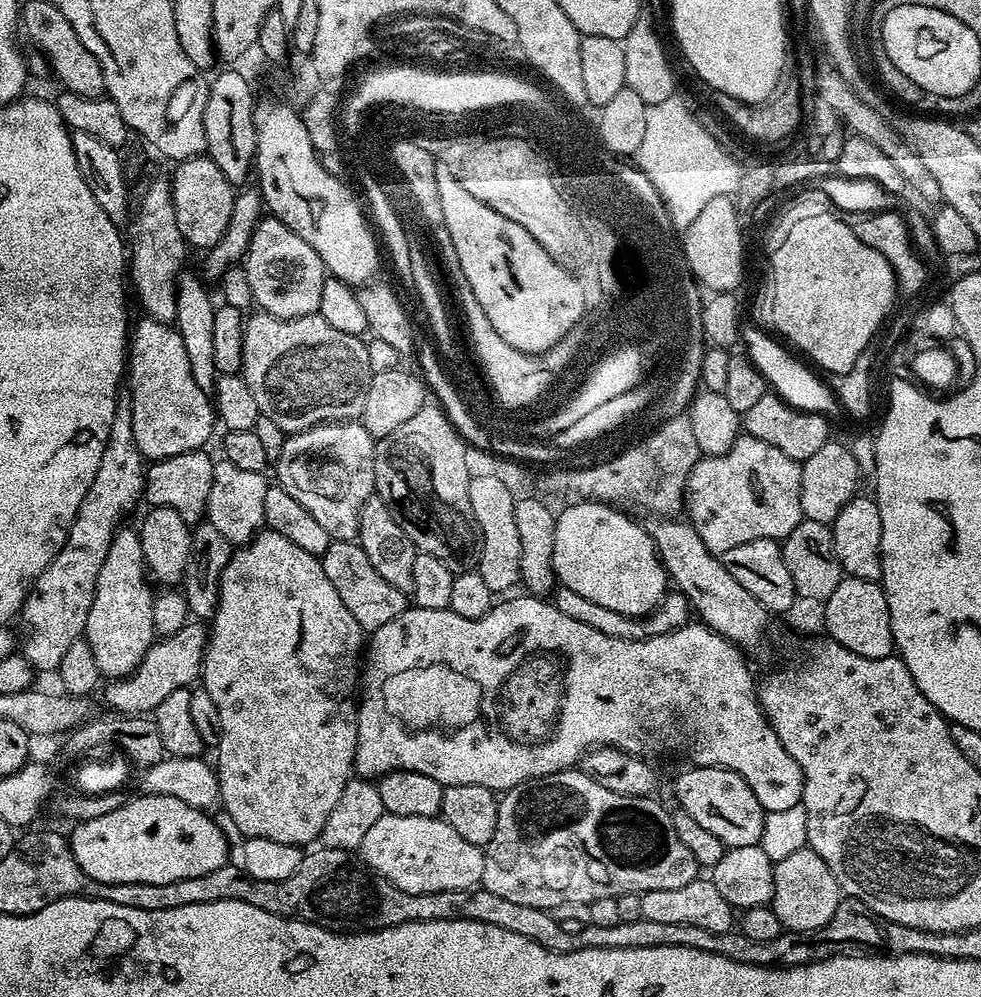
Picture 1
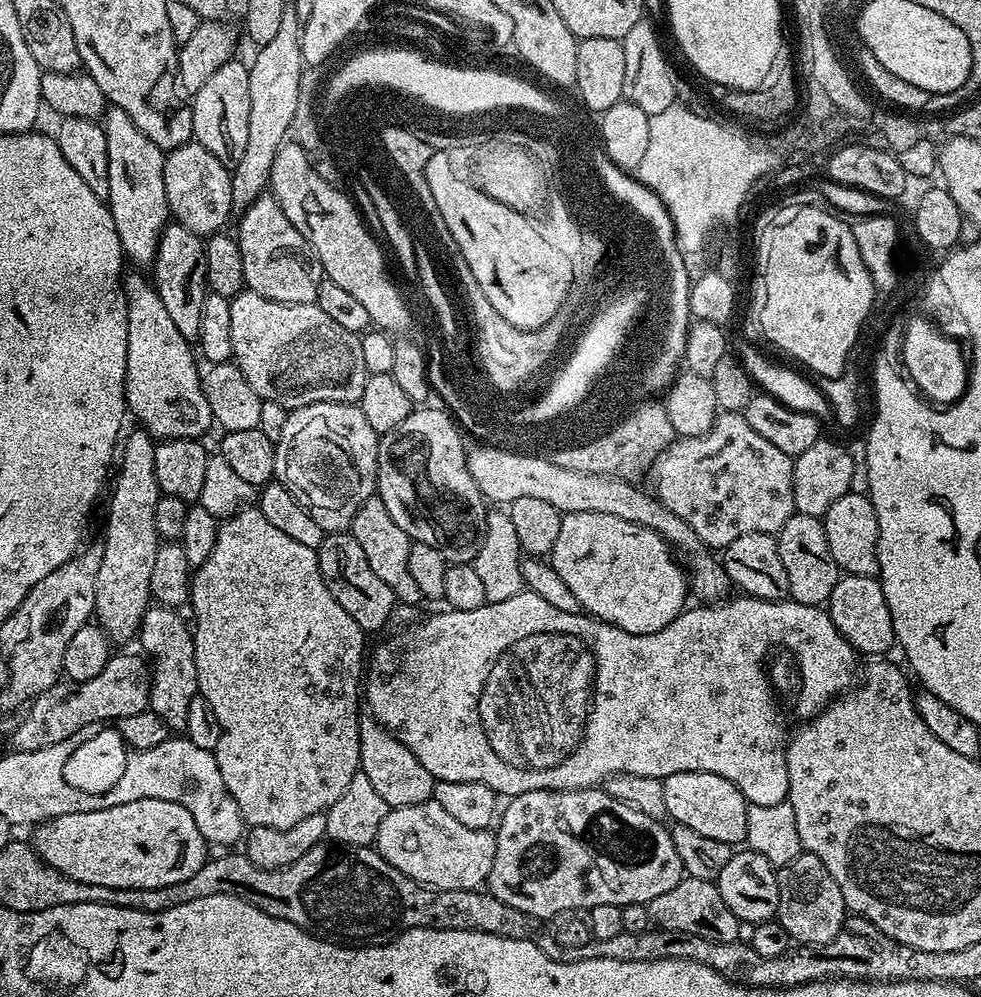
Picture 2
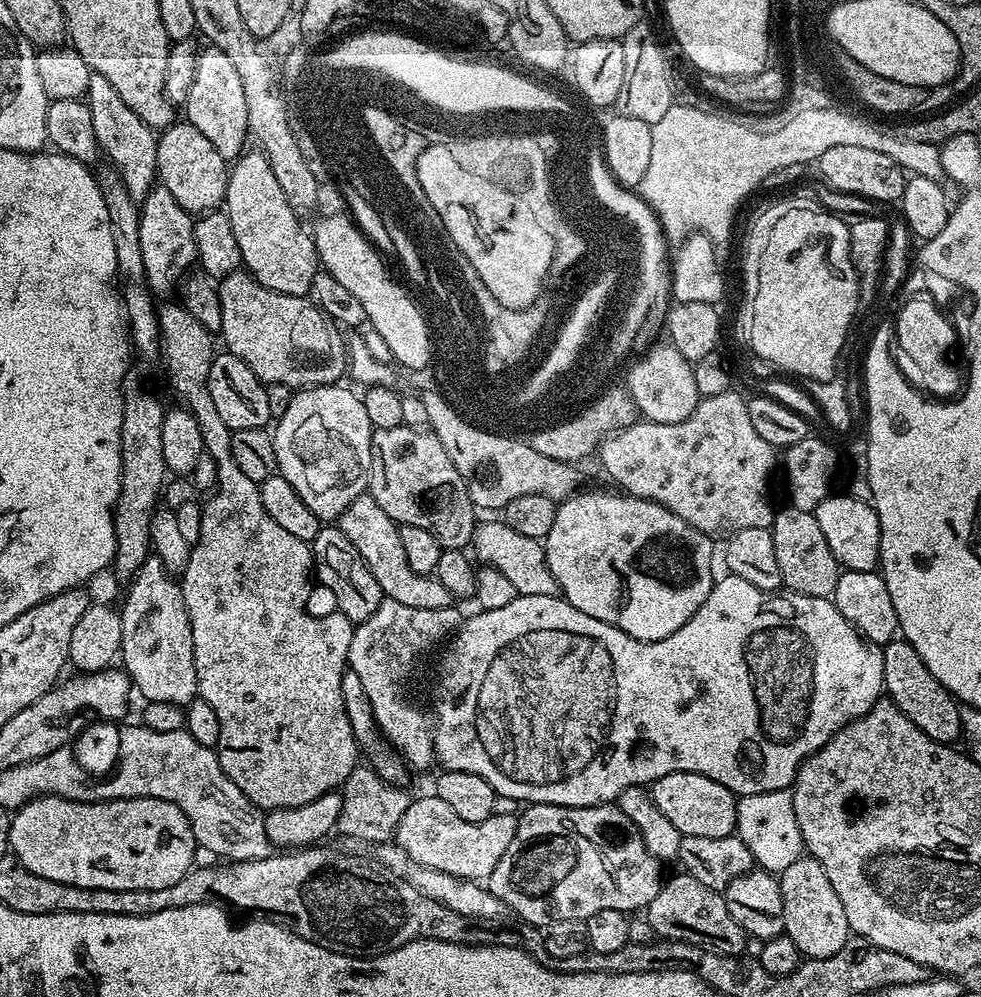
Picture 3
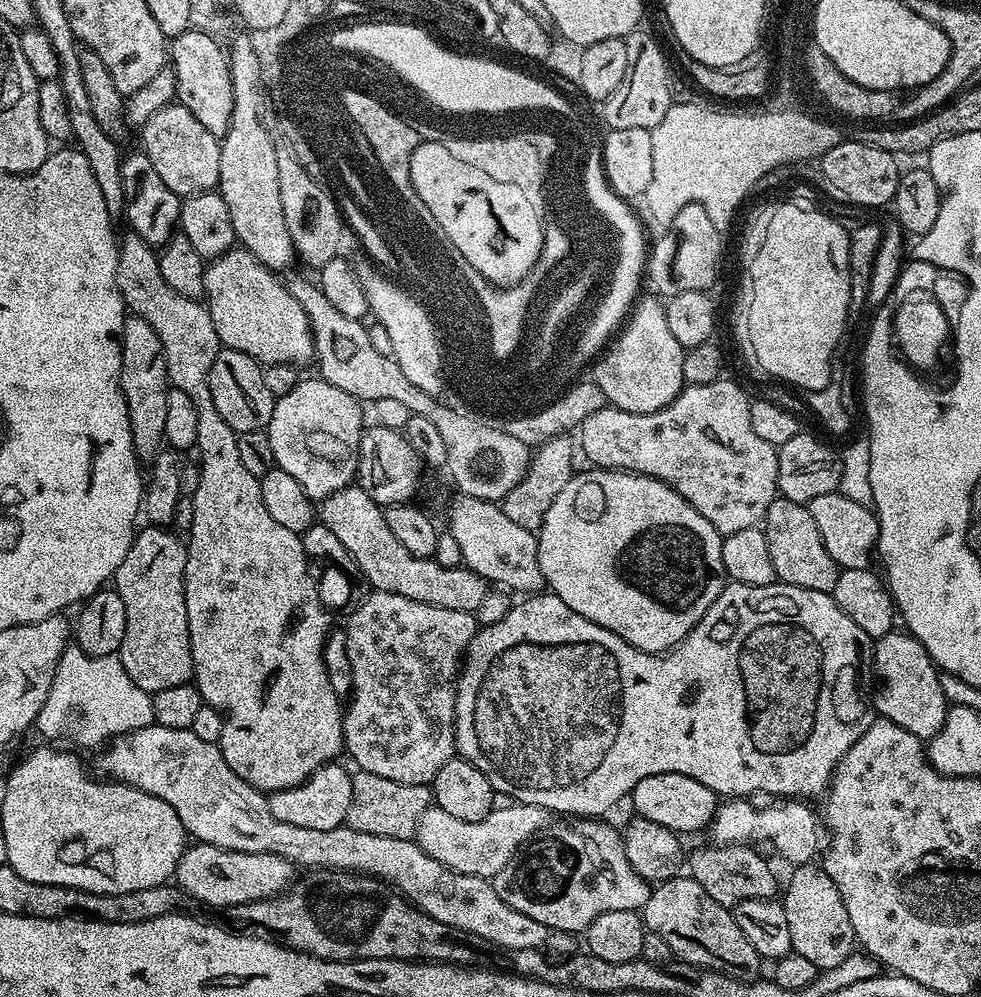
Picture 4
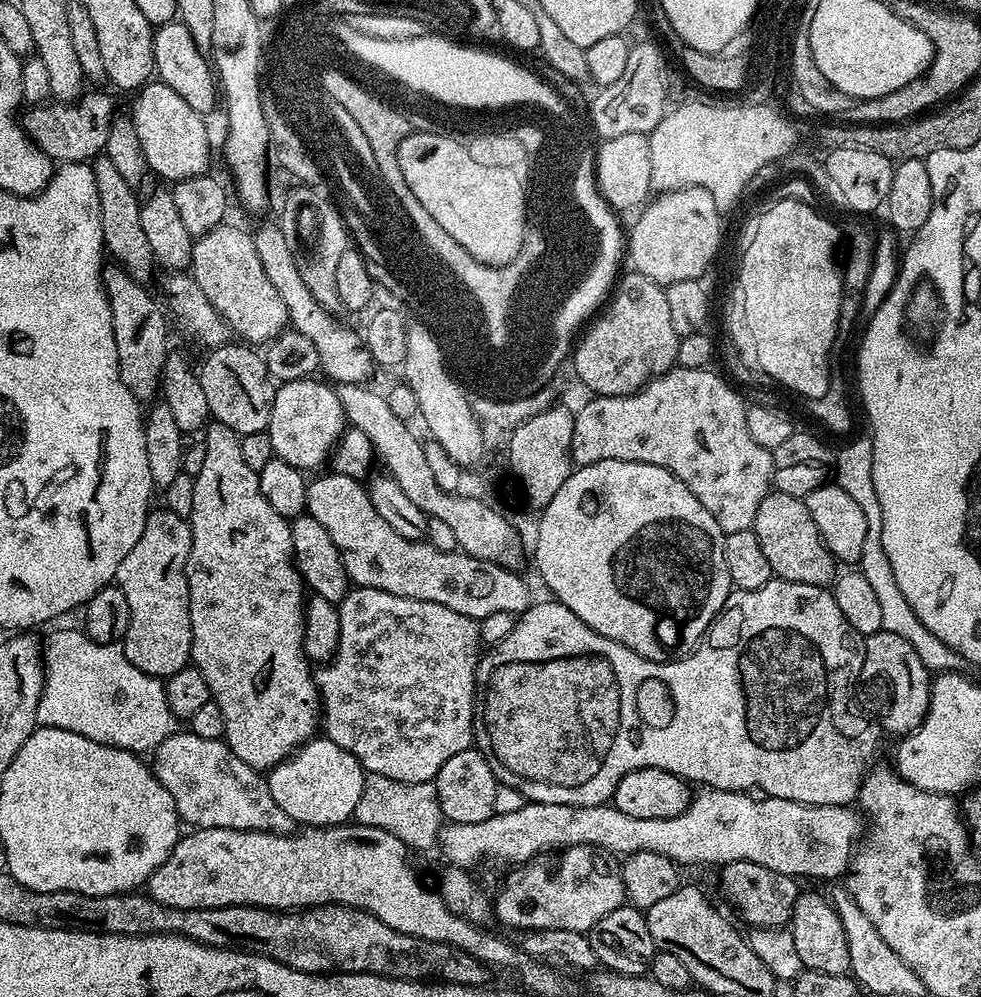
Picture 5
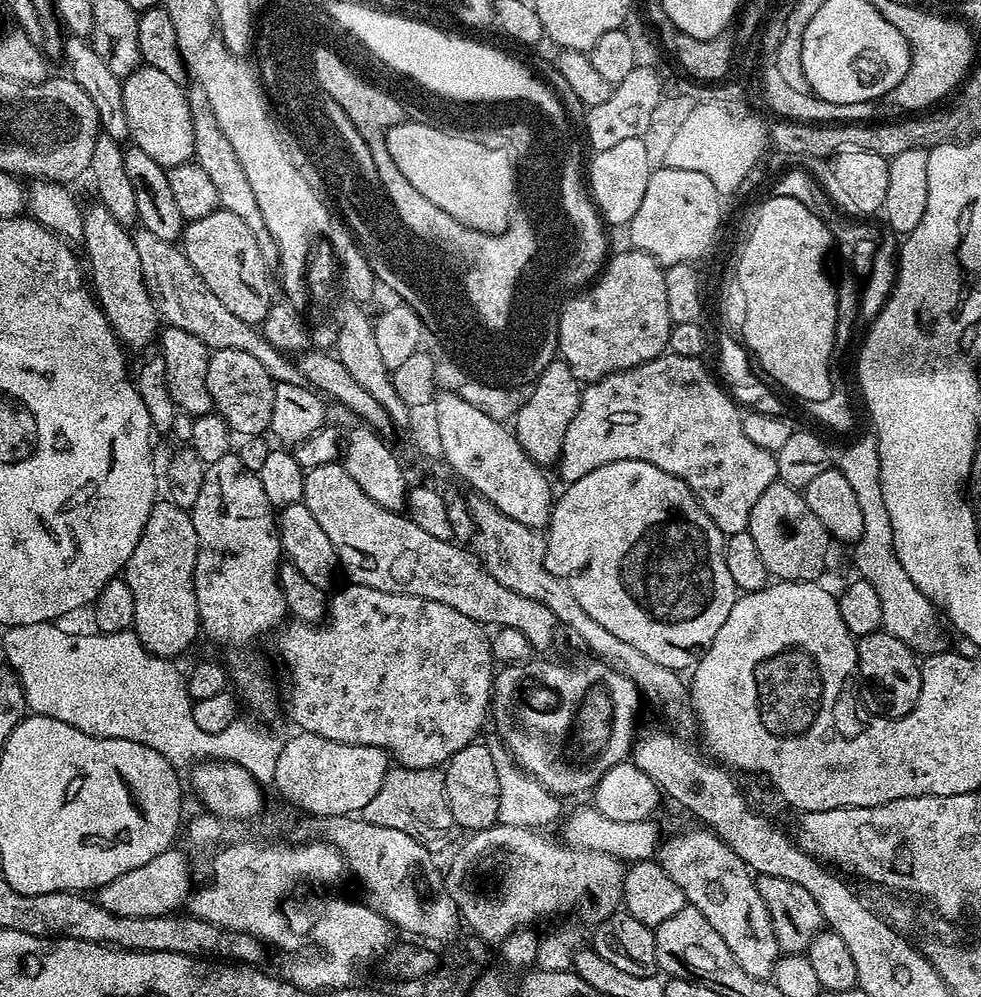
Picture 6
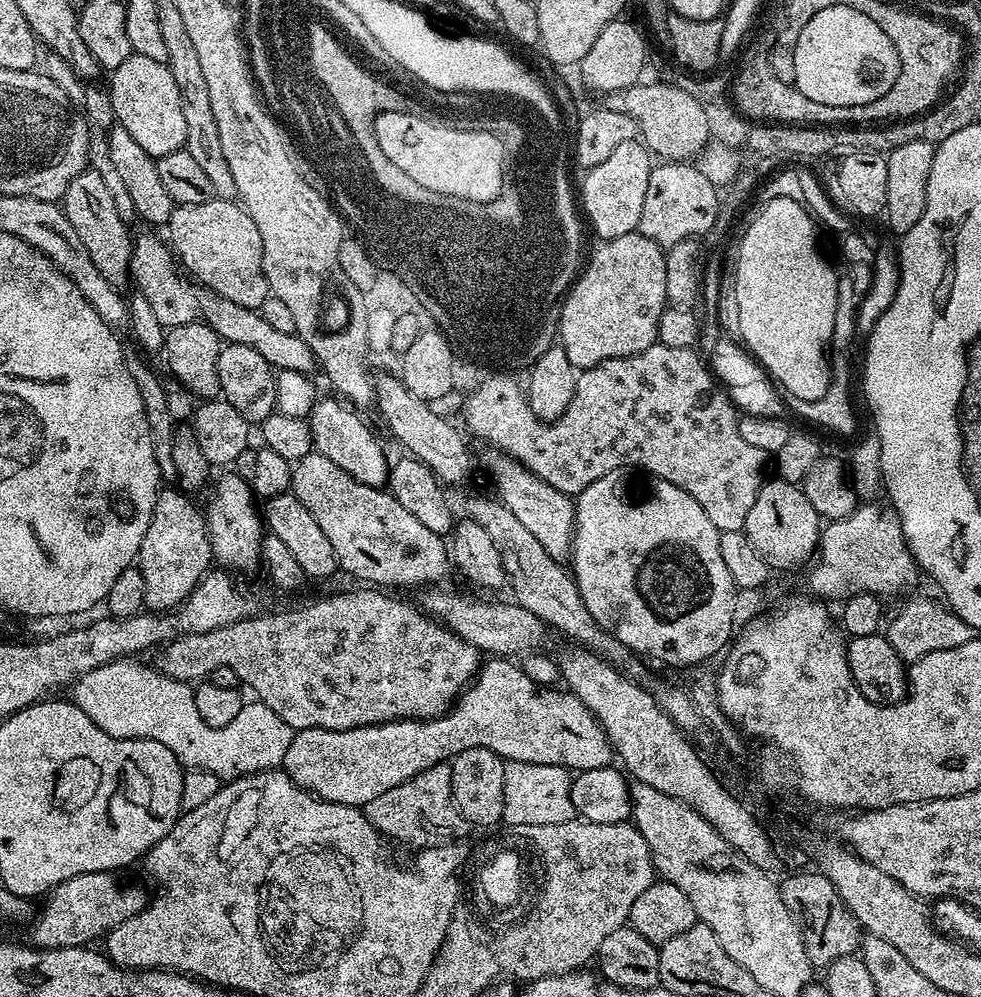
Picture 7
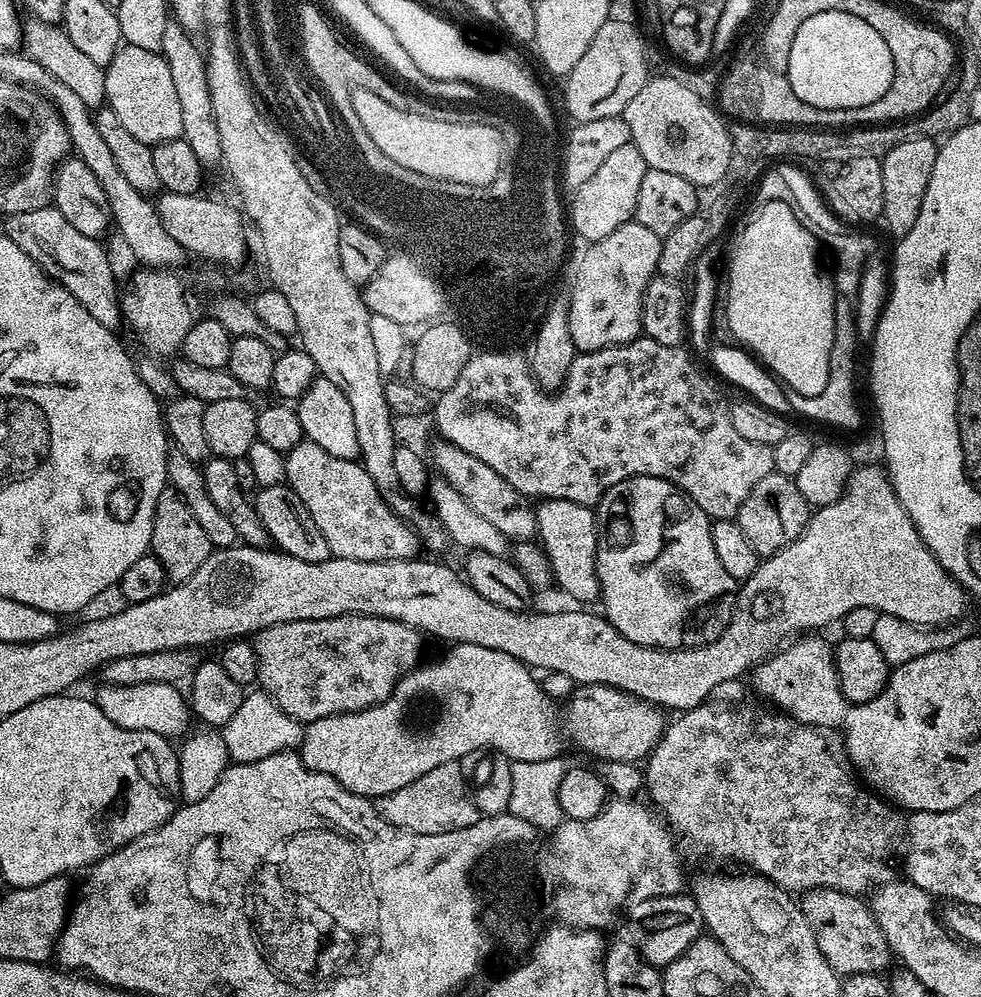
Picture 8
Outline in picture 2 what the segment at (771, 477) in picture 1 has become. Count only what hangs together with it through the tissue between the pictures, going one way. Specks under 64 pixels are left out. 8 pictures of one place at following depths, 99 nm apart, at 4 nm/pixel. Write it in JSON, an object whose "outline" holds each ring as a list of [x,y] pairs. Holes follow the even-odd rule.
{"outline":[[[720,412],[716,417],[714,426],[706,434],[677,438],[673,440],[672,445],[665,452],[661,452],[660,457],[653,462],[650,469],[650,477],[652,476],[653,484],[651,487],[654,489],[654,495],[667,508],[674,510],[674,514],[678,514],[678,518],[682,518],[682,522],[688,523],[694,530],[694,534],[698,534],[698,538],[704,545],[712,550],[723,550],[726,546],[730,546],[730,542],[734,542],[734,538],[742,538],[742,534],[754,534],[755,532],[775,534],[780,531],[782,526],[786,526],[786,518],[790,518],[792,513],[796,511],[794,506],[792,462],[793,457],[782,454],[782,450],[778,450],[778,446],[773,446],[771,442],[766,442],[766,438],[762,438],[762,434],[754,431],[750,426],[750,422],[746,422],[744,415],[738,412]]]}

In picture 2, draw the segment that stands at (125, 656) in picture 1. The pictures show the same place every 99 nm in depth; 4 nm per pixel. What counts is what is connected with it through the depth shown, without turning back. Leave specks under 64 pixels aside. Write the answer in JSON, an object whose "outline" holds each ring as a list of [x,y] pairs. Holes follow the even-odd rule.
{"outline":[[[133,428],[129,436],[127,433],[123,437],[118,448],[118,467],[114,472],[116,485],[108,500],[102,562],[98,566],[94,616],[112,642],[128,640],[131,636],[133,639],[139,633],[140,619],[152,600],[150,574],[154,571],[154,554],[162,543],[162,537],[157,534],[154,526],[154,509],[158,507],[162,495],[158,478],[154,478],[154,450],[157,441],[143,428]]]}

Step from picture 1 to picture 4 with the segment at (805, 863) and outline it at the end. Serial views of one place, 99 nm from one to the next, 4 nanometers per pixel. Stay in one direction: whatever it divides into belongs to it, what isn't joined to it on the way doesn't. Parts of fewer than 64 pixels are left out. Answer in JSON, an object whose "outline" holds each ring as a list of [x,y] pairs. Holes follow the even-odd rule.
{"outline":[[[816,862],[795,865],[791,871],[792,877],[788,880],[784,896],[782,892],[782,903],[790,926],[792,951],[802,954],[802,958],[810,958],[817,970],[842,966],[858,941],[854,926],[850,926],[842,894],[838,894],[838,886],[834,886],[823,867]]]}

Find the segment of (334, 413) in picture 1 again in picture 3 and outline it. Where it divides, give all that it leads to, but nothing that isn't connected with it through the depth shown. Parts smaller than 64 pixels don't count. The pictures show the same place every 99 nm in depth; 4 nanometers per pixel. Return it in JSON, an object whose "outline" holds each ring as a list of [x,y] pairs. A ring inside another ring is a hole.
{"outline":[[[241,270],[230,274],[226,279],[219,281],[220,305],[222,306],[222,326],[219,335],[224,336],[223,347],[229,352],[233,352],[238,358],[242,358],[246,362],[246,366],[250,366],[250,370],[254,370],[254,374],[265,386],[269,384],[281,384],[293,390],[301,388],[311,388],[317,384],[335,384],[345,379],[348,370],[348,345],[345,335],[340,334],[341,329],[328,319],[311,299],[302,296],[291,296],[290,294],[278,294],[274,290],[270,290],[266,286],[262,286],[254,277],[248,275],[247,271]]]}

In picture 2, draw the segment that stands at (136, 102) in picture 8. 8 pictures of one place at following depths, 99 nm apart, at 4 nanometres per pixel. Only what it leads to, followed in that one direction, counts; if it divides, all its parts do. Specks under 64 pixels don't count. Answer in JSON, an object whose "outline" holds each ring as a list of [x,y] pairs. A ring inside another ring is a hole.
{"outline":[[[189,142],[171,149],[164,158],[164,181],[171,219],[186,226],[186,230],[207,238],[221,231],[228,219],[233,219],[232,173],[229,165],[218,162],[206,146]]]}

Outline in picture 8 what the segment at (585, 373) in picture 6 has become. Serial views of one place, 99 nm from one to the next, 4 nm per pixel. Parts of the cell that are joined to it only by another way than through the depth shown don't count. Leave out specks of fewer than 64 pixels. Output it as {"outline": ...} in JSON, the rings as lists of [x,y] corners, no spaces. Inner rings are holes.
{"outline":[[[629,222],[618,226],[618,230],[614,230],[614,234],[609,234],[607,238],[585,247],[576,264],[576,273],[572,276],[572,296],[567,297],[570,338],[574,338],[577,353],[593,352],[641,339],[644,295],[648,293],[649,282],[657,275],[661,239],[661,236],[654,234],[654,230],[646,230],[646,226]]]}

